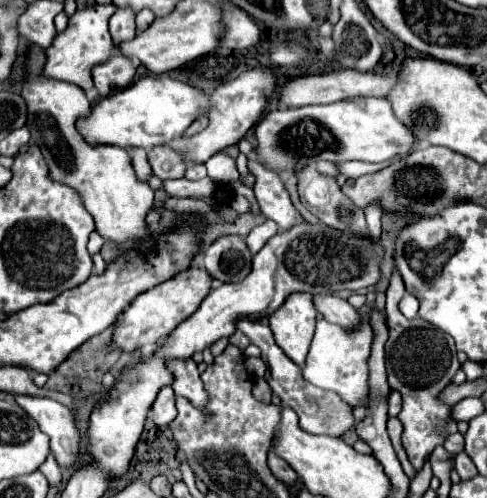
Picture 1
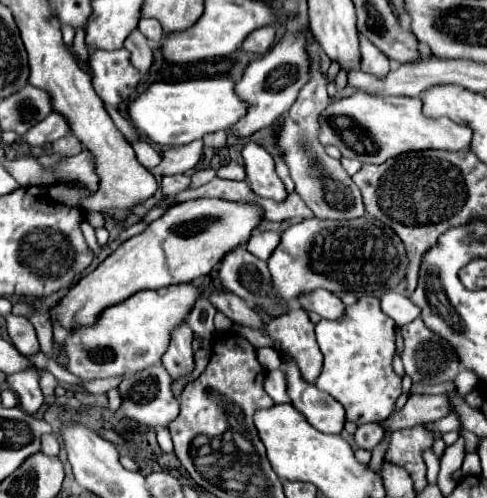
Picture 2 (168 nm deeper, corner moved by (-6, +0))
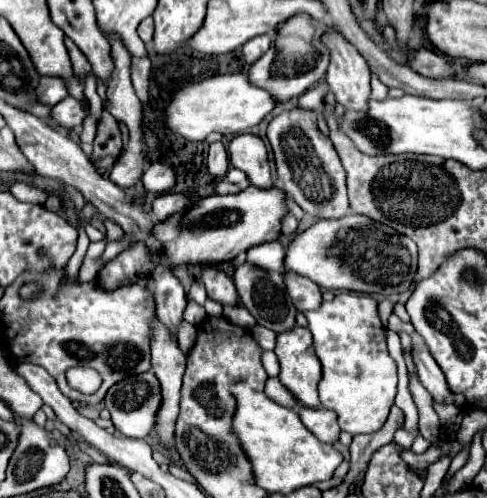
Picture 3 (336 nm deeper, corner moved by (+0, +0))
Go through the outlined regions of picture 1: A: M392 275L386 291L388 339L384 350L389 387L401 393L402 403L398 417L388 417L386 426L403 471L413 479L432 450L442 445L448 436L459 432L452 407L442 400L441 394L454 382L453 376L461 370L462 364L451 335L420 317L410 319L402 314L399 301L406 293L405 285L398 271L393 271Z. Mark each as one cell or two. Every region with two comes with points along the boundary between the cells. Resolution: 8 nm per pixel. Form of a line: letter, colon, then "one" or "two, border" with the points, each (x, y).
A: two, border (398, 417), (402, 425), (401, 445), (408, 460), (418, 470)

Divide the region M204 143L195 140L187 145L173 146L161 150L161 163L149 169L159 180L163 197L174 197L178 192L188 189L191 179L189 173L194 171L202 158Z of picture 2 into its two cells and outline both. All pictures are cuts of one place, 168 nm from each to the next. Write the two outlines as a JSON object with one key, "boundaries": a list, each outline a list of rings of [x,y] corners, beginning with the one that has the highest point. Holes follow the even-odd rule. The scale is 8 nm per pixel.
{"boundaries":[[[[195,140],[187,145],[173,146],[161,150],[161,163],[149,169],[154,177],[161,179],[163,176],[174,174],[189,174],[194,171],[202,158],[204,143],[202,140]]],[[[174,174],[163,176],[159,180],[159,188],[163,193],[163,197],[174,197],[178,192],[188,189],[191,179],[189,174]]]]}

